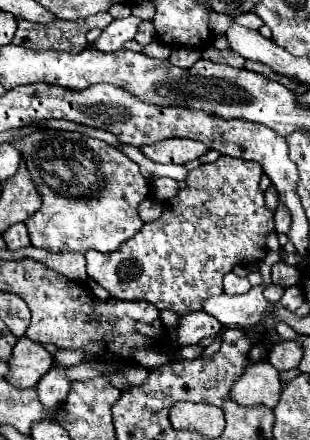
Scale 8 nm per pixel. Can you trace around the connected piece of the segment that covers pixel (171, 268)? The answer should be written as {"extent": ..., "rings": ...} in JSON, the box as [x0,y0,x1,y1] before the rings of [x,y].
{"extent":[86,156,274,314],"rings":[[[220,156],[214,164],[202,164],[198,170],[192,170],[186,178],[186,184],[188,188],[186,190],[180,190],[176,198],[172,198],[166,206],[164,206],[164,212],[158,220],[154,222],[148,222],[140,228],[138,234],[134,234],[128,242],[122,242],[118,250],[114,252],[98,252],[98,250],[88,250],[86,252],[86,262],[88,262],[88,276],[98,282],[102,288],[106,288],[110,292],[112,298],[116,300],[146,300],[150,304],[154,304],[158,310],[166,308],[166,310],[172,310],[176,314],[188,314],[188,312],[196,312],[196,310],[202,310],[202,300],[206,300],[208,296],[216,296],[216,294],[222,294],[222,276],[228,274],[232,270],[234,264],[240,264],[244,262],[244,266],[250,266],[254,262],[260,262],[264,256],[266,256],[266,248],[264,248],[264,240],[266,240],[266,234],[270,230],[274,230],[274,214],[270,210],[266,210],[264,206],[264,194],[260,190],[260,176],[262,176],[262,166],[258,162],[252,162],[252,160],[240,160],[240,158],[232,158],[232,156]]]}

